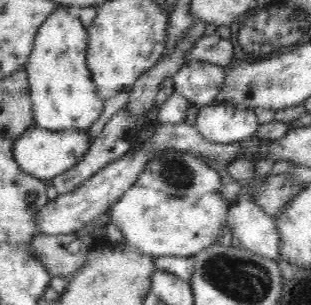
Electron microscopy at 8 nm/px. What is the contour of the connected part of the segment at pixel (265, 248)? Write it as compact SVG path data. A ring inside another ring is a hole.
M240 194L228 208L228 226L232 230L235 243L278 264L283 263L276 220L253 200L250 194Z

